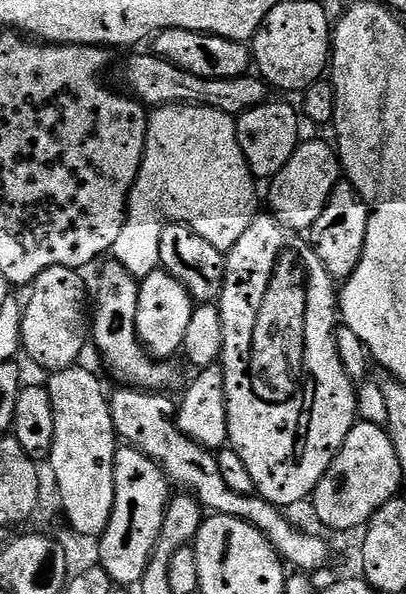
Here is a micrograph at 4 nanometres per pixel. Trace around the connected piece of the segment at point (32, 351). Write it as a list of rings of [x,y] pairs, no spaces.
[[[53,266],[43,270],[30,285],[31,296],[22,309],[21,334],[24,353],[49,372],[72,367],[89,336],[87,294],[84,276],[78,269]]]

